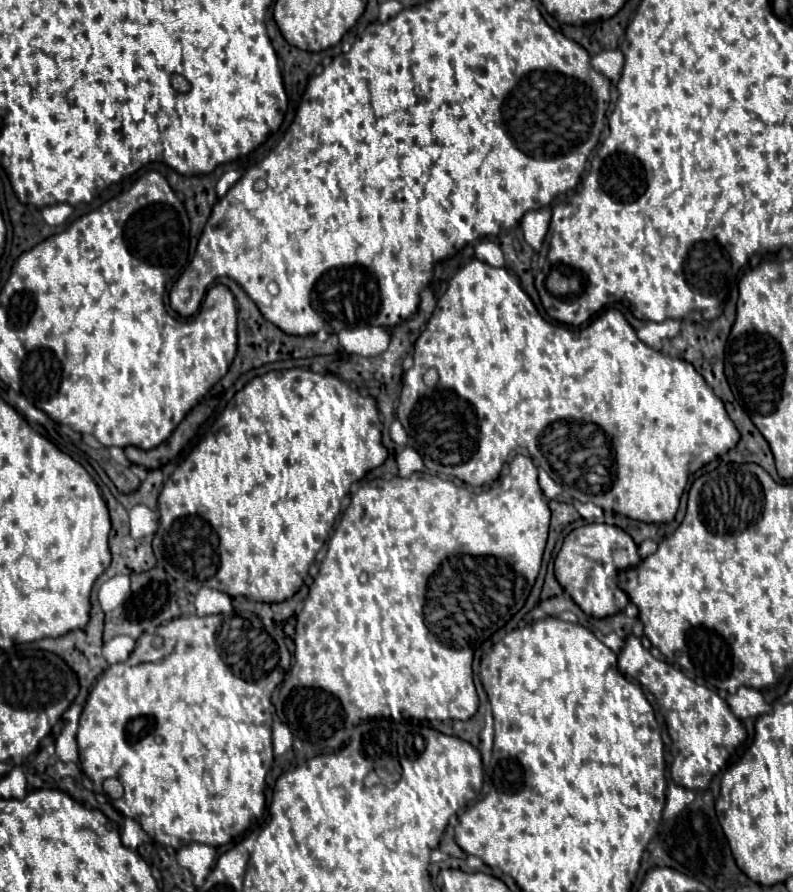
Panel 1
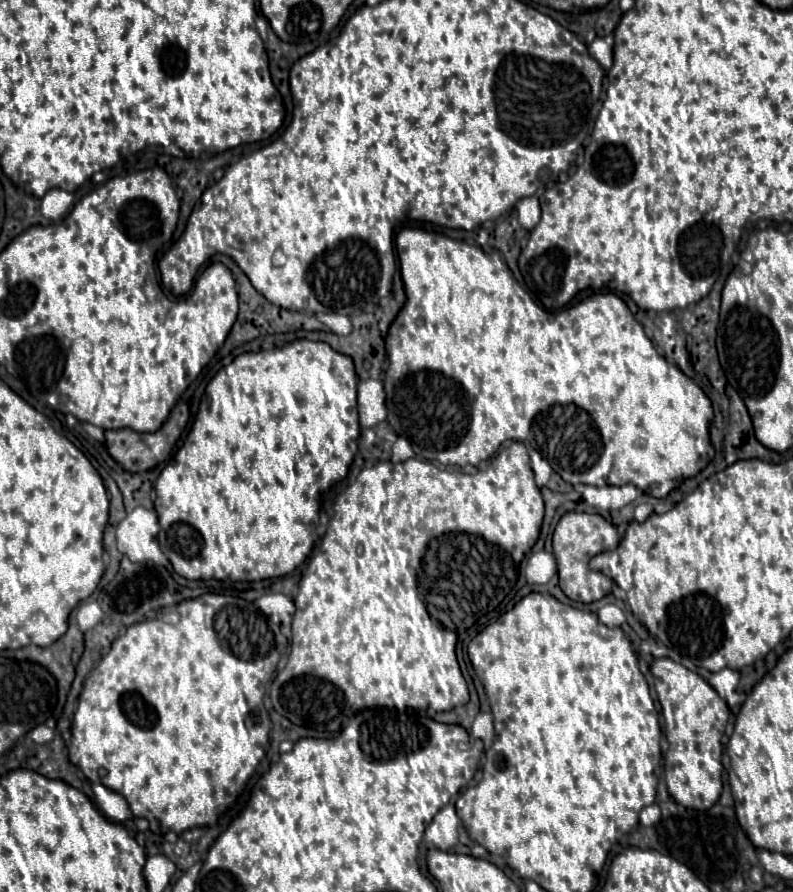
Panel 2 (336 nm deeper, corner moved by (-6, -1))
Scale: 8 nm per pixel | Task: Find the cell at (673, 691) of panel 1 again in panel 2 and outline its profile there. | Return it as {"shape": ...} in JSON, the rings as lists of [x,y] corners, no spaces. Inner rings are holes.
{"shape":[[[655,659],[651,665],[651,673],[655,675],[654,689],[657,700],[663,707],[664,732],[669,741],[669,749],[664,754],[664,781],[667,791],[683,807],[703,811],[703,807],[711,807],[711,803],[717,803],[723,789],[723,781],[719,781],[719,769],[723,773],[723,765],[719,763],[719,751],[723,751],[721,737],[729,719],[729,707],[701,675],[689,671],[687,667],[671,659]]]}

